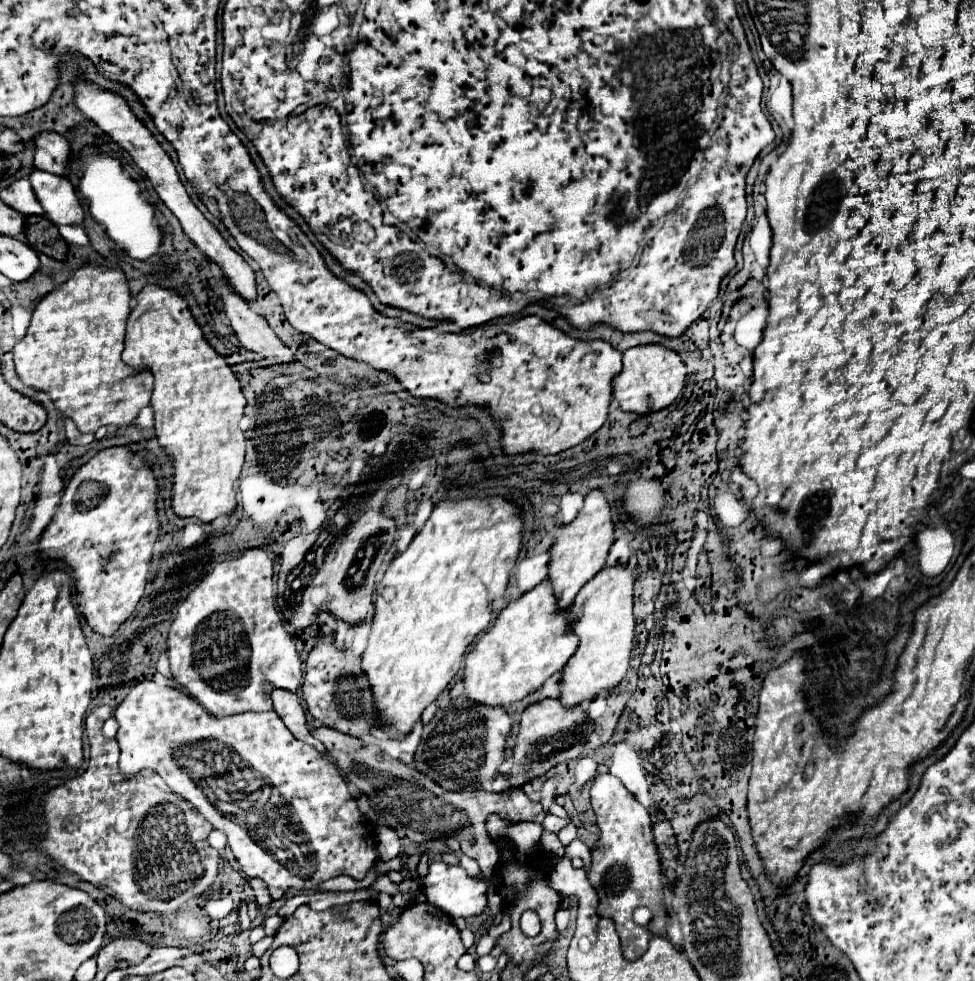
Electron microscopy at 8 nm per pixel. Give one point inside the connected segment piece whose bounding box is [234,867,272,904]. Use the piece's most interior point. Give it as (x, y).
(261, 893)

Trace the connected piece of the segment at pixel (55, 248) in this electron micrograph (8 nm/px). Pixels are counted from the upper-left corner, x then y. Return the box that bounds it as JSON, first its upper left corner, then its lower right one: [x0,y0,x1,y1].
[26,216,68,260]

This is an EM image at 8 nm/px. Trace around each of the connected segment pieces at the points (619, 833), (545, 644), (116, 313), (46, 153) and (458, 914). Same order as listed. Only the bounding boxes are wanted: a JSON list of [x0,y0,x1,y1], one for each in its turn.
[[588,772,668,960],[464,580,578,706],[14,266,154,432],[34,132,72,176],[422,862,488,918]]

